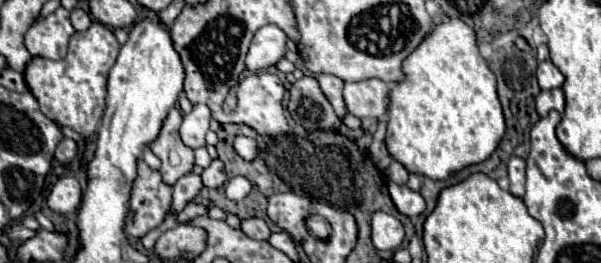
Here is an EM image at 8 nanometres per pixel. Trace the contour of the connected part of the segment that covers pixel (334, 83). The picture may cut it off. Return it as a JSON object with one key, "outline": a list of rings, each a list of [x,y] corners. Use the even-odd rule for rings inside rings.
{"outline":[[[318,75],[316,79],[320,83],[322,93],[326,95],[326,99],[332,103],[334,111],[338,113],[338,117],[342,117],[346,113],[346,105],[344,105],[344,99],[342,99],[342,85],[344,85],[344,81],[334,77],[334,75]]]}

